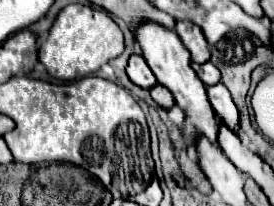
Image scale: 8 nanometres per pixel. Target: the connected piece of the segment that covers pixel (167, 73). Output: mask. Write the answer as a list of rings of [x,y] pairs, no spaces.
[[[143,24],[137,30],[137,42],[141,46],[143,58],[149,64],[149,68],[153,70],[157,82],[161,86],[165,86],[173,98],[175,104],[185,112],[185,120],[181,124],[181,134],[187,142],[189,148],[195,148],[197,140],[201,136],[205,136],[211,144],[217,144],[217,136],[219,136],[219,118],[215,118],[215,112],[211,110],[211,104],[207,100],[207,90],[205,84],[197,78],[195,70],[191,68],[191,58],[189,52],[185,50],[185,46],[181,44],[179,36],[173,30],[167,30],[163,26],[155,26],[155,24]]]

